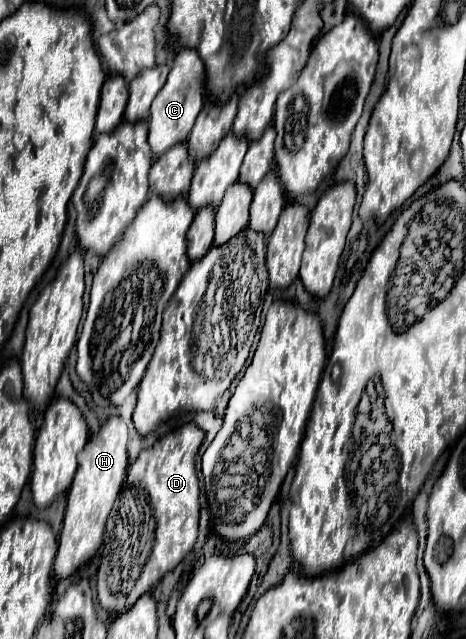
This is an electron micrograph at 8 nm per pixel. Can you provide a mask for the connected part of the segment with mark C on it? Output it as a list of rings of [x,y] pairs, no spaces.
[[[189,48],[177,50],[175,64],[169,72],[169,78],[151,106],[149,146],[155,158],[163,156],[173,144],[187,140],[201,106],[203,106],[203,62],[195,50]]]

